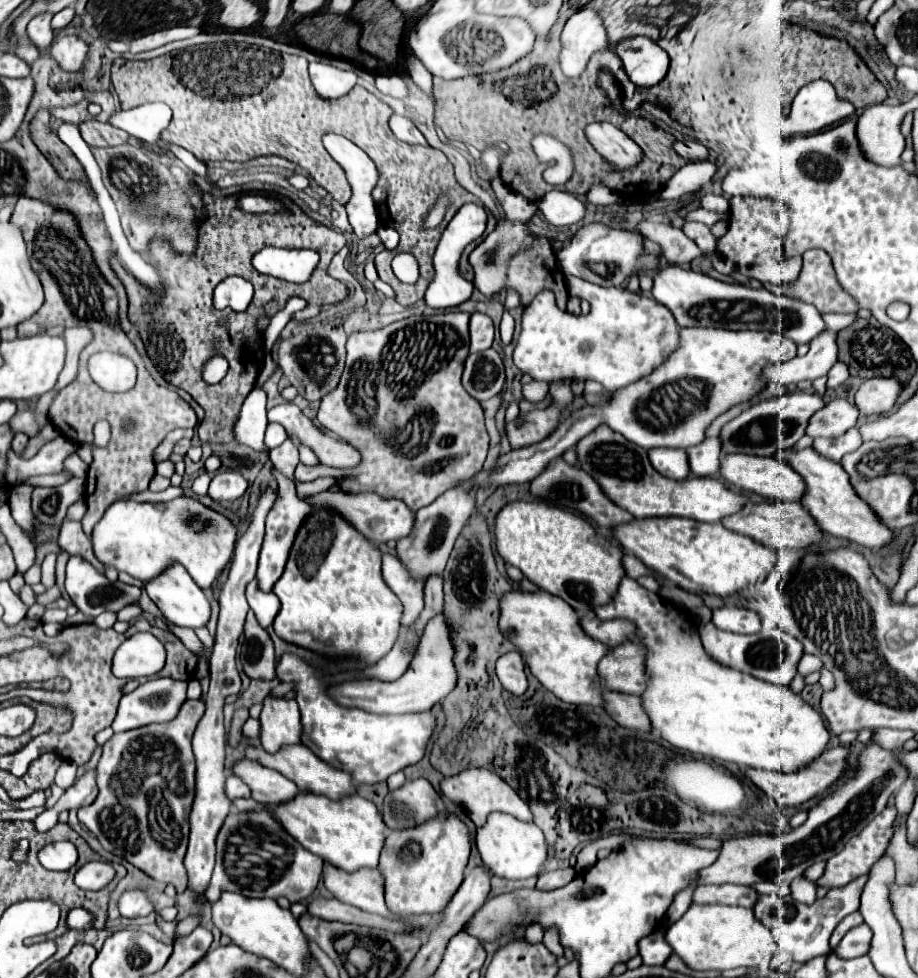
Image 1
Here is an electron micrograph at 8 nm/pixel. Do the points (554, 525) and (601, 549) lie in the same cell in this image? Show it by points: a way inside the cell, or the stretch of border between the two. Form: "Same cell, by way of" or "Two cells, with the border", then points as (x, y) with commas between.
Same cell, by way of (559, 537), (586, 547)

